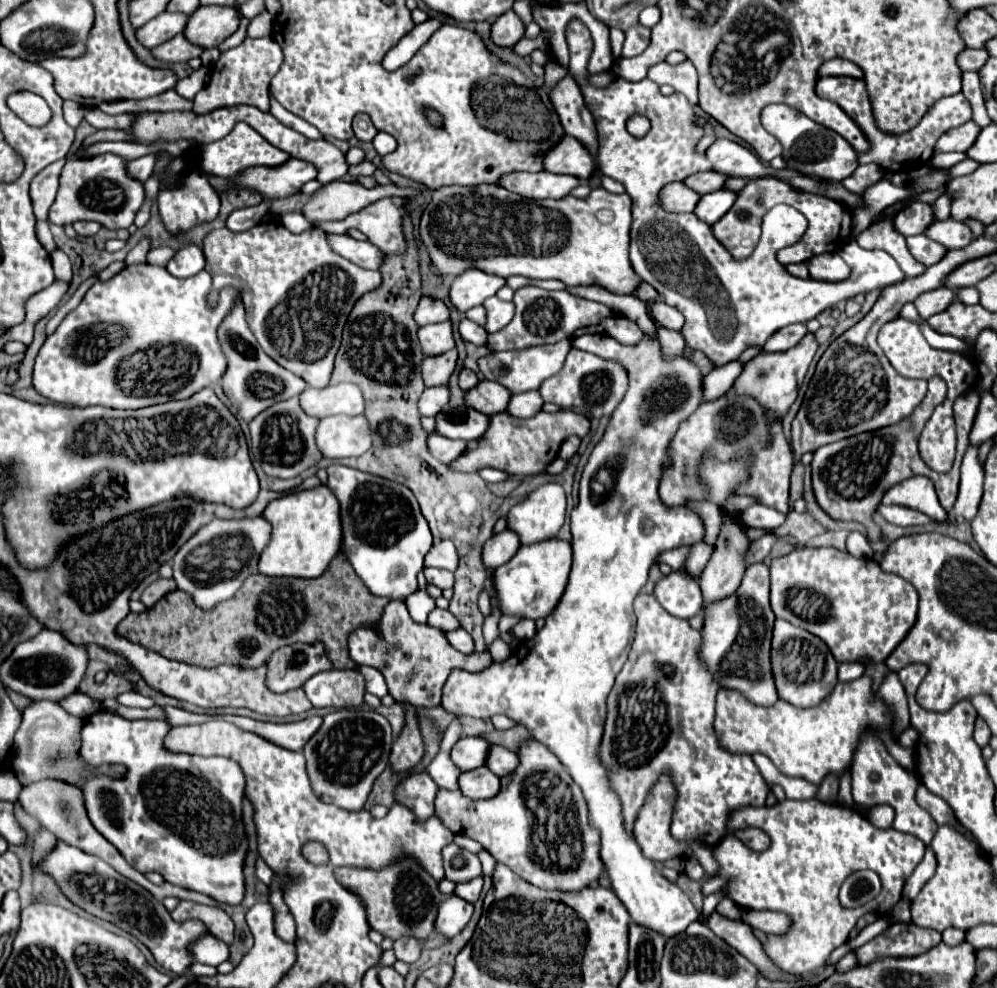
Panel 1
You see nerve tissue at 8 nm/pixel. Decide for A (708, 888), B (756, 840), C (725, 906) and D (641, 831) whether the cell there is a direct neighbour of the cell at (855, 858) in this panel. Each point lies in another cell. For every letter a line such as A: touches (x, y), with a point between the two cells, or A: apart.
A: touches (724, 882)
B: touches (748, 845)
C: touches (734, 902)
D: touches (715, 861)

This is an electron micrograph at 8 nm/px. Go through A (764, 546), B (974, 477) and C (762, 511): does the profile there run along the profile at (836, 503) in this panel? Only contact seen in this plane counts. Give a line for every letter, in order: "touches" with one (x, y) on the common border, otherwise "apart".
A: apart
B: touches (959, 478)
C: apart

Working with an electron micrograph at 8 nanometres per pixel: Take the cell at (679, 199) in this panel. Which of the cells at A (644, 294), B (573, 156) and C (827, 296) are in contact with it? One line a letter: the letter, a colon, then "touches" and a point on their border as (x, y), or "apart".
A: apart
B: apart
C: touches (665, 208)

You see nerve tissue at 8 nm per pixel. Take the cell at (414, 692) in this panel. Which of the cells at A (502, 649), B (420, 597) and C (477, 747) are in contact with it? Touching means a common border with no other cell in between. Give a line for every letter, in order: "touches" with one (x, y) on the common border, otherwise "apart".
A: touches (490, 655)
B: touches (410, 615)
C: apart

